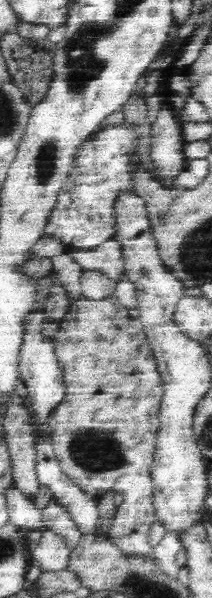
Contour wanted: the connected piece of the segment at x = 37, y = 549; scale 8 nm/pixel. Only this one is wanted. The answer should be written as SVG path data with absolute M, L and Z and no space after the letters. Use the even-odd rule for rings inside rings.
M46 530L41 533L39 542L31 541L28 547L30 556L39 562L41 571L58 572L67 568L71 550L62 535Z

